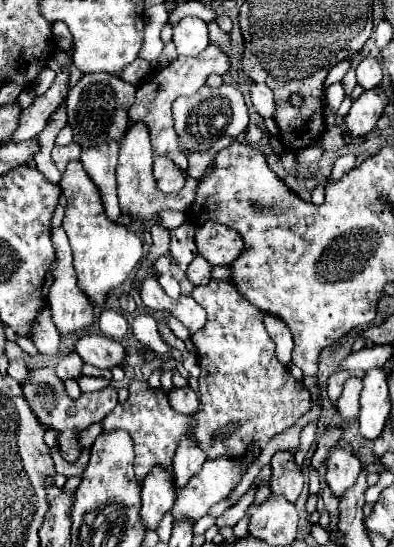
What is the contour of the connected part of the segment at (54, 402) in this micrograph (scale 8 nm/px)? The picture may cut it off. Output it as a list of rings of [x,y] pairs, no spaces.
[[[49,367],[31,372],[23,380],[21,386],[23,386],[23,394],[27,398],[27,404],[31,406],[37,420],[47,428],[57,430],[59,452],[71,464],[77,462],[77,458],[81,456],[81,446],[77,442],[79,432],[89,428],[93,422],[101,422],[103,416],[107,416],[107,412],[111,412],[117,404],[117,388],[115,386],[107,386],[99,392],[87,392],[87,394],[81,394],[77,400],[71,400],[66,393],[64,382],[56,375],[55,370]]]

